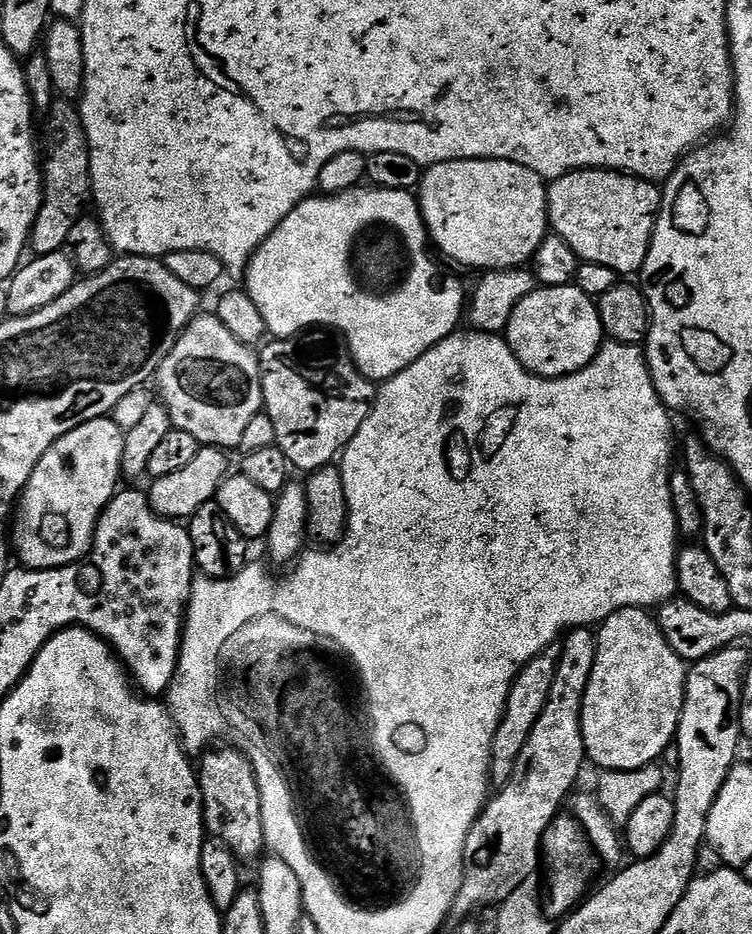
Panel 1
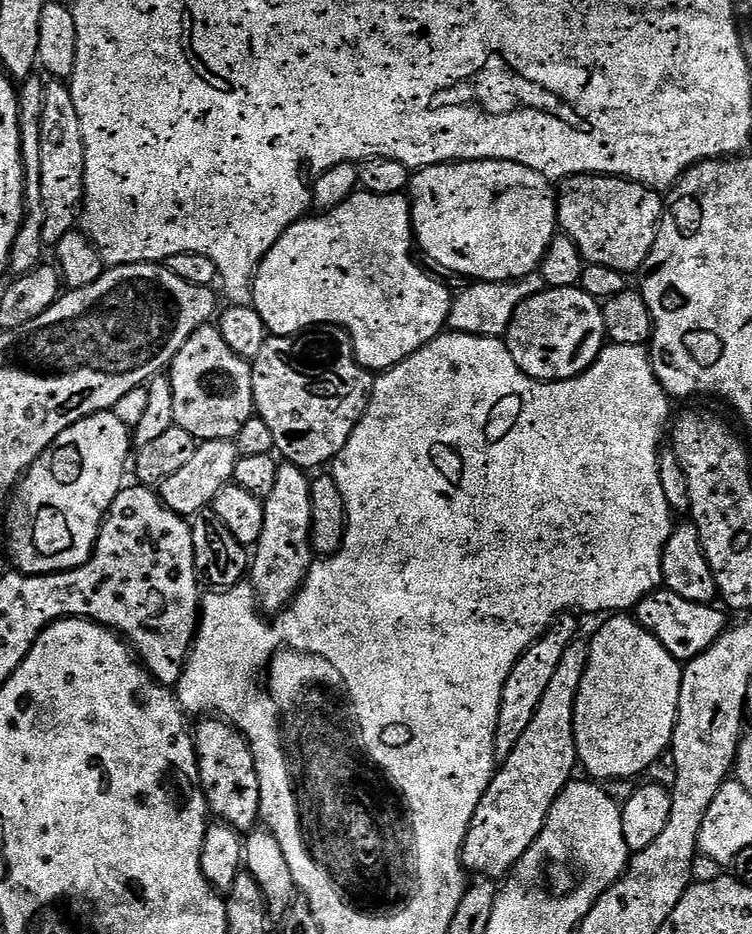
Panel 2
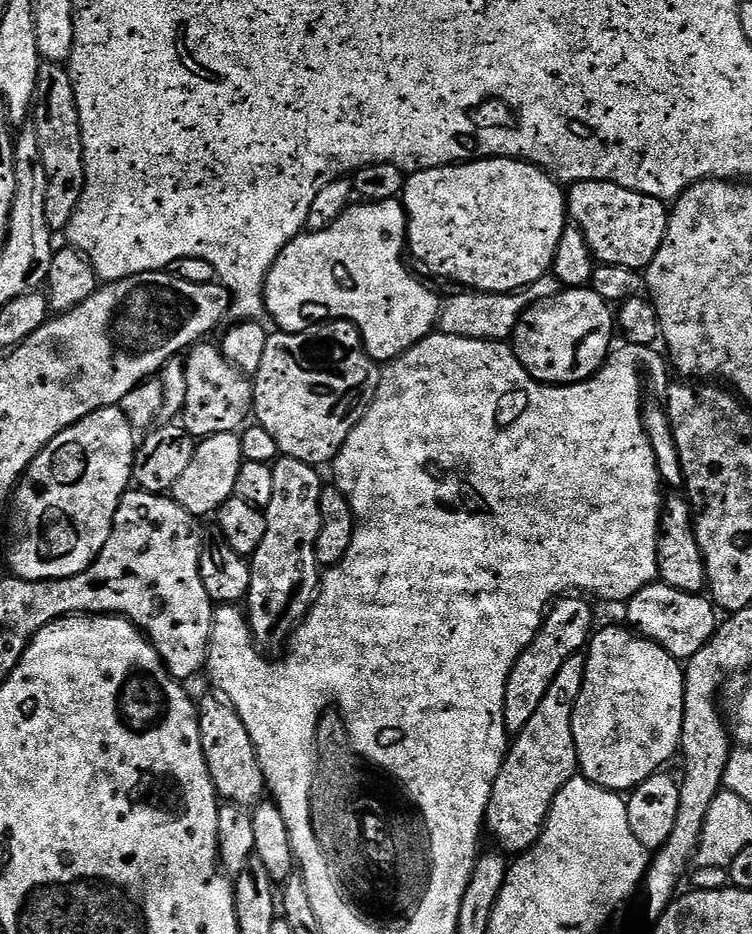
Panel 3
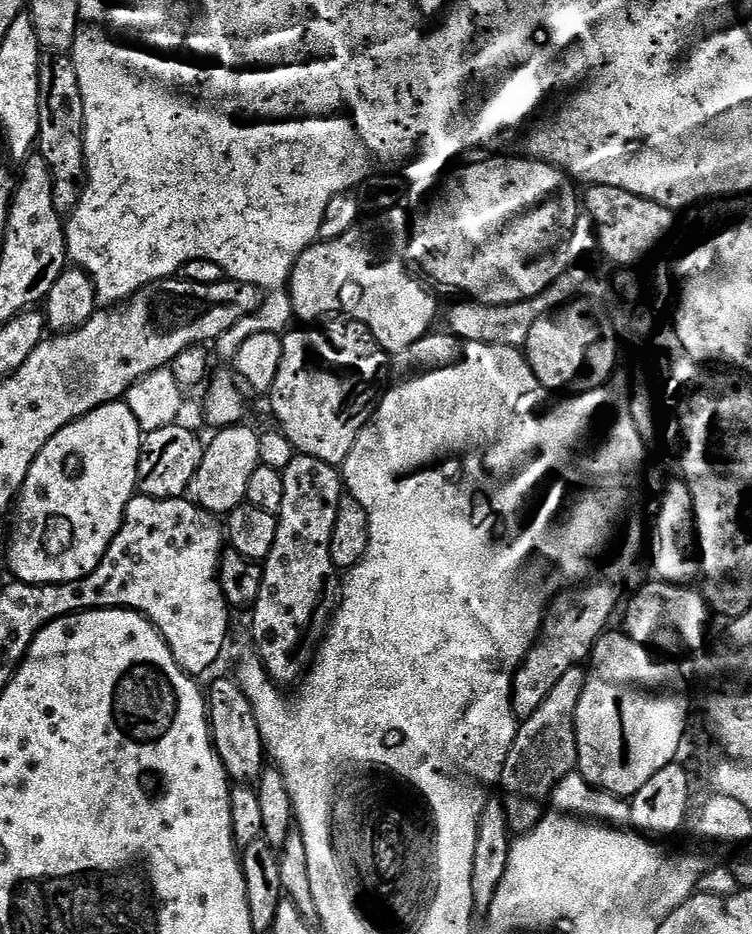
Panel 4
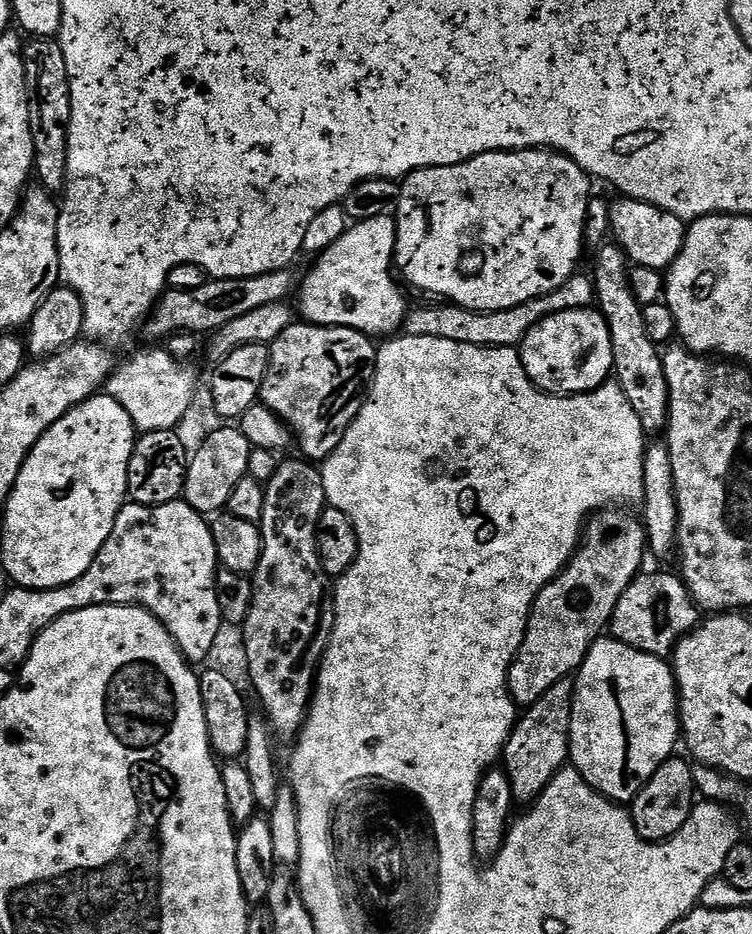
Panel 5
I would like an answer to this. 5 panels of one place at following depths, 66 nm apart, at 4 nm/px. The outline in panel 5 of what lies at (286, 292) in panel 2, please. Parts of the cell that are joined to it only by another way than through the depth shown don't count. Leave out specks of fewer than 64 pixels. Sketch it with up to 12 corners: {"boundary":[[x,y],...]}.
{"boundary":[[396,222],[353,223],[298,288],[309,324],[399,333]]}

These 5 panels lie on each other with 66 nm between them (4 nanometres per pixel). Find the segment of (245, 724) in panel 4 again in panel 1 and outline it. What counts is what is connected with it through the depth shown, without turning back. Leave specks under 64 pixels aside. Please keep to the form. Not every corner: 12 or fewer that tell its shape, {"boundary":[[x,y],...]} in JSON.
{"boundary":[[231,746],[198,760],[207,835],[237,861],[266,848],[252,764]]}

